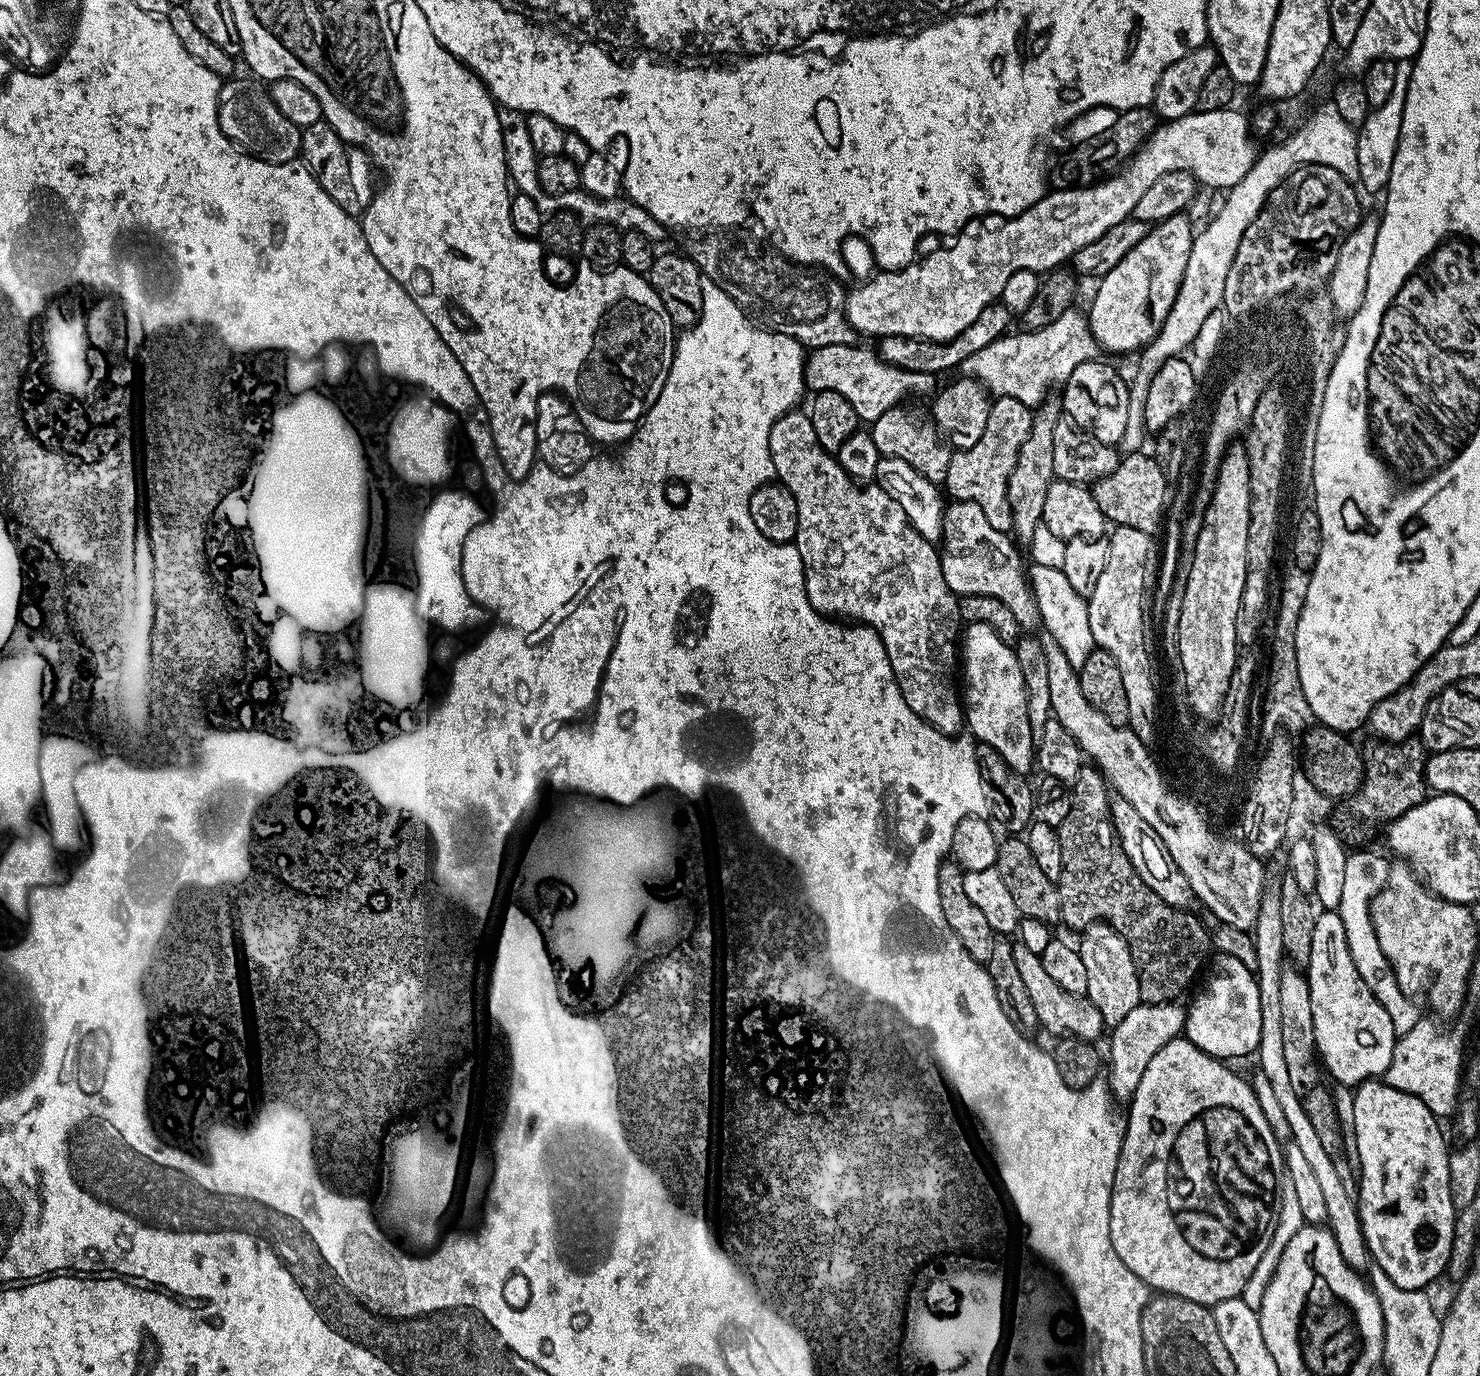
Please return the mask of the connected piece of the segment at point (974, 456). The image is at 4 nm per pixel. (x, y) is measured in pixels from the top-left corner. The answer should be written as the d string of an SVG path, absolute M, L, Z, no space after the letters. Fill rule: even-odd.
M997 396L992 401L992 408L989 410L989 422L986 423L986 430L970 449L953 451L952 461L949 462L948 473L944 479L947 495L953 501L965 500L974 502L986 514L990 526L994 530L1002 530L1011 533L1012 515L1008 502L1008 479L1010 470L1014 470L1014 462L1018 458L1018 450L1022 442L1030 434L1032 425L1033 409L1026 407L1018 398L1009 396Z

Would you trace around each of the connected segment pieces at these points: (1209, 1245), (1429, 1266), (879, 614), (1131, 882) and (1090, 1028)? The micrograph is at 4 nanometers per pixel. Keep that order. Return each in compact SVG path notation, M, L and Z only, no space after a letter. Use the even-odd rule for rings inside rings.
M1177 1038L1166 1042L1166 1044L1162 1046L1162 1048L1158 1050L1156 1054L1154 1054L1150 1062L1147 1063L1146 1070L1144 1070L1142 1073L1142 1080L1138 1083L1138 1088L1134 1090L1131 1101L1126 1108L1128 1109L1128 1116L1126 1112L1126 1123L1123 1125L1122 1128L1124 1141L1122 1142L1122 1146L1120 1147L1120 1157L1118 1158L1118 1166L1116 1167L1116 1173L1114 1174L1114 1186L1112 1187L1112 1201L1110 1201L1110 1242L1114 1246L1114 1254L1118 1254L1118 1258L1122 1258L1122 1262L1124 1263L1124 1265L1128 1267L1128 1269L1130 1269L1130 1271L1134 1274L1138 1274L1138 1278L1142 1278L1142 1282L1144 1284L1147 1284L1149 1289L1155 1290L1157 1293L1167 1294L1170 1296L1181 1296L1182 1298L1190 1298L1190 1302L1198 1302L1199 1304L1207 1304L1209 1306L1214 1306L1215 1304L1217 1304L1218 1302L1222 1302L1226 1298L1234 1298L1235 1296L1240 1296L1241 1293L1243 1293L1245 1289L1247 1289L1248 1283L1250 1282L1250 1274L1254 1274L1254 1269L1258 1267L1258 1261L1262 1259L1262 1254L1265 1253L1266 1246L1270 1246L1270 1238L1274 1238L1274 1232L1272 1228L1269 1228L1266 1232L1264 1232L1264 1236L1262 1236L1262 1234L1258 1234L1258 1232L1256 1232L1256 1230L1254 1230L1254 1228L1252 1228L1252 1226L1248 1224L1250 1220L1242 1218L1242 1214L1240 1214L1240 1208L1238 1208L1238 1206L1234 1204L1234 1200L1232 1200L1232 1198L1228 1198L1228 1194L1226 1194L1226 1192L1222 1190L1222 1184L1220 1184L1220 1174L1222 1174L1222 1172L1220 1172L1220 1168L1230 1168L1230 1170L1236 1170L1236 1172L1240 1174L1240 1180L1248 1180L1248 1182L1250 1182L1250 1190L1252 1190L1252 1194L1254 1194L1254 1196L1256 1196L1256 1198L1260 1200L1260 1204L1262 1204L1262 1210L1264 1210L1264 1212L1272 1212L1272 1198L1270 1196L1270 1190L1279 1181L1280 1183L1283 1181L1286 1172L1285 1153L1282 1151L1282 1144L1280 1148L1279 1142L1276 1141L1278 1140L1278 1134L1272 1129L1272 1124L1270 1122L1266 1122L1266 1114L1262 1114L1262 1106L1258 1102L1255 1090L1253 1090L1251 1083L1249 1083L1247 1079L1243 1080L1243 1078L1240 1077L1234 1069L1227 1068L1227 1066L1229 1065L1225 1063L1223 1059L1216 1059L1210 1054L1204 1053L1198 1048L1198 1046L1192 1044L1191 1041L1185 1038ZM1192 1110L1204 1110L1204 1116L1202 1116L1202 1114L1194 1114L1194 1116L1192 1116L1194 1120L1198 1120L1198 1122L1202 1124L1202 1144L1204 1144L1204 1150L1198 1150L1198 1152L1194 1150L1194 1156L1188 1156L1188 1164L1186 1164L1186 1166L1188 1166L1188 1168L1200 1168L1200 1154L1204 1154L1204 1156L1206 1156L1206 1172L1204 1172L1204 1176L1202 1176L1202 1178L1194 1178L1194 1176L1190 1176L1190 1174L1186 1172L1186 1166L1184 1166L1184 1164L1180 1162L1180 1158L1178 1158L1178 1152L1176 1152L1176 1150L1178 1150L1178 1138L1180 1138L1180 1134L1182 1134L1182 1132L1186 1130L1186 1124L1184 1124L1184 1122L1186 1122L1186 1114L1190 1116L1190 1114L1192 1114ZM1234 1122L1238 1122L1238 1126L1236 1126L1236 1128L1232 1126Z
M1382 1078L1364 1080L1361 1084L1355 1085L1352 1096L1352 1132L1356 1135L1356 1156L1360 1159L1360 1192L1358 1188L1358 1203L1360 1206L1360 1221L1362 1222L1362 1234L1368 1243L1368 1255L1374 1261L1375 1267L1384 1272L1394 1286L1402 1286L1406 1290L1427 1289L1431 1280L1445 1275L1450 1258L1450 1242L1454 1242L1454 1222L1456 1221L1457 1209L1450 1194L1450 1144L1444 1141L1444 1132L1440 1129L1441 1121L1414 1094L1406 1094L1402 1090L1394 1090Z
M800 411L787 412L774 422L770 430L770 458L775 479L788 488L790 494L794 494L794 502L798 506L798 530L794 543L804 563L804 585L810 606L814 606L814 610L822 616L843 618L845 621L863 624L866 628L874 629L882 638L882 646L886 646L886 658L890 658L890 666L894 670L898 690L902 690L902 698L906 698L906 706L910 706L910 710L914 710L918 718L922 718L942 734L956 736L959 728L963 729L966 724L966 708L958 695L958 641L962 636L962 621L958 597L950 590L950 586L946 586L946 578L942 578L942 566L937 545L933 541L922 538L922 534L914 530L914 526L908 523L906 510L902 510L902 506L898 506L898 502L894 502L894 498L886 494L886 490L878 486L861 486L851 476L848 476L846 470L842 470L840 461L835 455L825 450L818 442L814 434L811 415L807 411Z
M1084 766L1080 769L1080 777L1071 785L1072 789L1072 809L1070 810L1070 818L1066 818L1066 822L1062 822L1062 826L1058 830L1060 833L1060 845L1062 846L1062 874L1058 881L1060 890L1060 918L1063 927L1077 928L1083 930L1097 922L1109 924L1111 928L1118 934L1122 934L1122 938L1127 942L1130 948L1130 954L1136 963L1138 969L1138 982L1140 983L1140 998L1146 1004L1167 1004L1175 1001L1176 996L1180 996L1184 992L1184 987L1191 982L1196 976L1196 971L1200 968L1200 959L1203 958L1207 952L1210 952L1210 932L1204 924L1196 916L1191 916L1191 911L1183 908L1175 908L1166 902L1162 902L1162 898L1158 898L1158 894L1154 894L1154 890L1150 890L1150 886L1146 886L1146 882L1142 882L1142 878L1134 870L1134 866L1126 858L1126 854L1120 845L1120 838L1116 835L1116 827L1112 824L1111 806L1109 804L1110 788L1106 783L1103 775L1095 767Z
M1013 943L1012 949L1014 962L1018 966L1023 984L1026 985L1026 994L1030 994L1030 1002L1034 1002L1037 1025L1041 1029L1053 1032L1053 1037L1056 1038L1076 1036L1089 1042L1099 1041L1099 1036L1106 1032L1106 1025L1102 1014L1098 1014L1098 1006L1090 1003L1087 995L1075 996L1062 990L1062 986L1058 986L1058 982L1054 982L1054 978L1046 974L1046 966L1042 966L1039 955L1031 953L1022 943Z

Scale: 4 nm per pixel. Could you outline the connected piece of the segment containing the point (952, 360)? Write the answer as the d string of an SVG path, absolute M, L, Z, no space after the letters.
M1003 302L988 304L986 310L982 310L982 314L978 314L978 318L974 318L974 322L970 322L970 326L966 326L966 330L962 330L962 334L958 334L953 340L919 340L909 336L885 336L879 341L878 355L884 363L904 368L908 372L931 374L944 372L947 368L956 370L966 358L978 354L978 350L990 346L990 342L1005 335L1009 331L1008 319L1010 313Z

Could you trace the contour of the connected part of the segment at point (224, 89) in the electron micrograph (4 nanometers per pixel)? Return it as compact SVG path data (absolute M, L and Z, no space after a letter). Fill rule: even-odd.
M229 79L220 85L220 100L216 103L216 113L222 134L237 148L250 156L271 164L291 164L300 155L300 133L278 106L274 106L271 95L259 88L259 83L248 80Z

